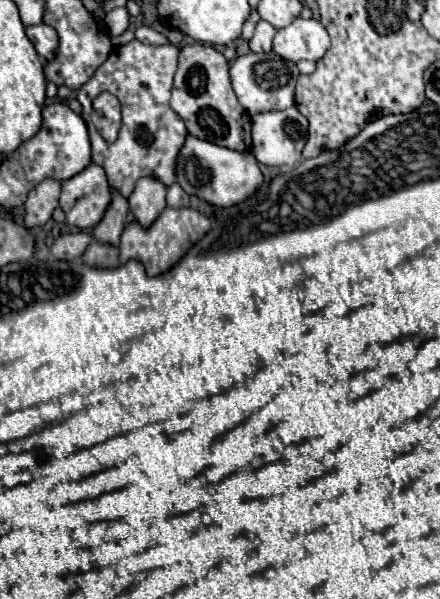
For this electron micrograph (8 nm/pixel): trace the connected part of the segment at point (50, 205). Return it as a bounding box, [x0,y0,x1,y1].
[24,181,60,229]

